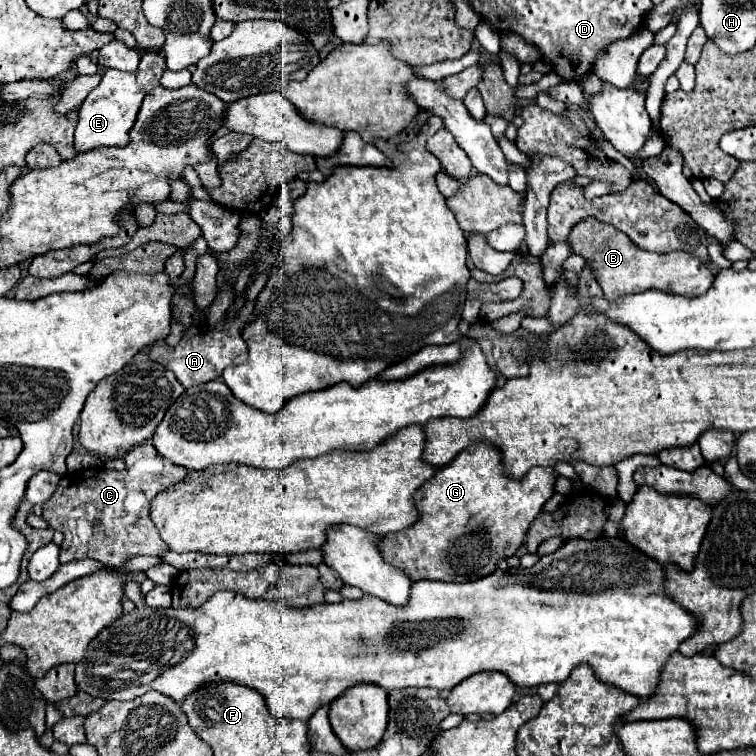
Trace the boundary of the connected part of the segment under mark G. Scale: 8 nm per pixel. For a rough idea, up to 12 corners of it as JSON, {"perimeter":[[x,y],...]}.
{"perimeter":[[472,443],[384,535],[412,581],[466,583],[516,555],[556,473],[502,473]]}

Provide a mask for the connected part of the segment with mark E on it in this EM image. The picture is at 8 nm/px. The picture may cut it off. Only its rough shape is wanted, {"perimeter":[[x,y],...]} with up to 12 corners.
{"perimeter":[[162,55],[138,71],[106,69],[78,109],[76,153],[124,147]]}

